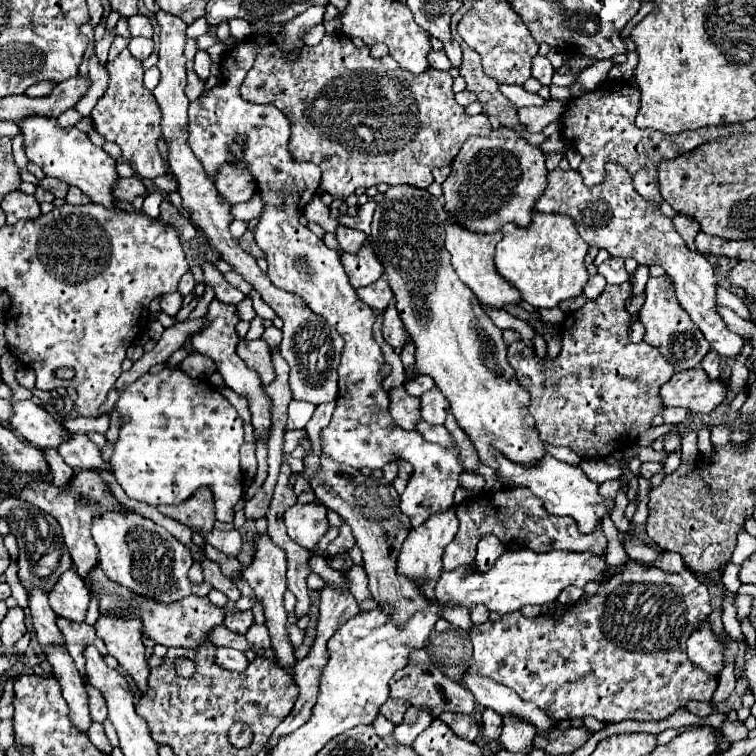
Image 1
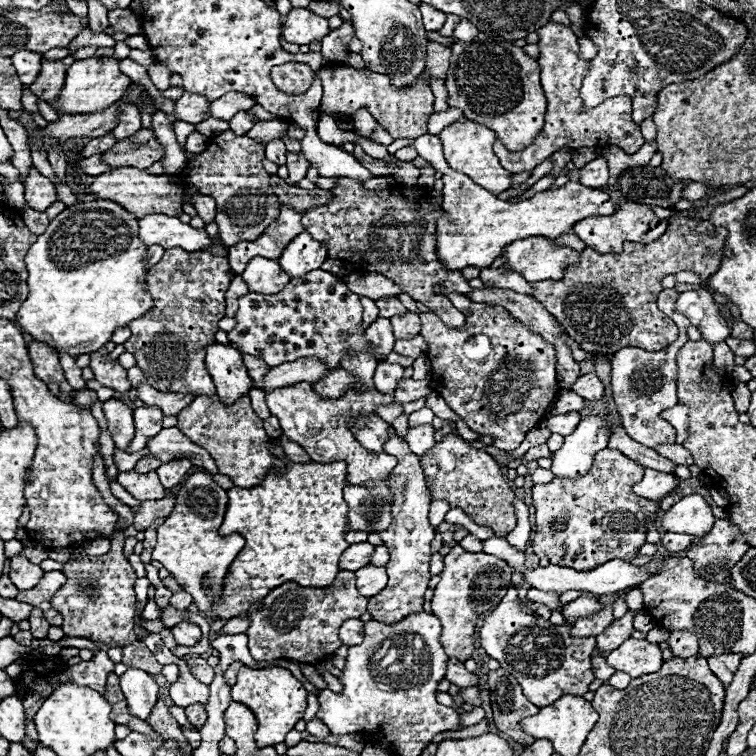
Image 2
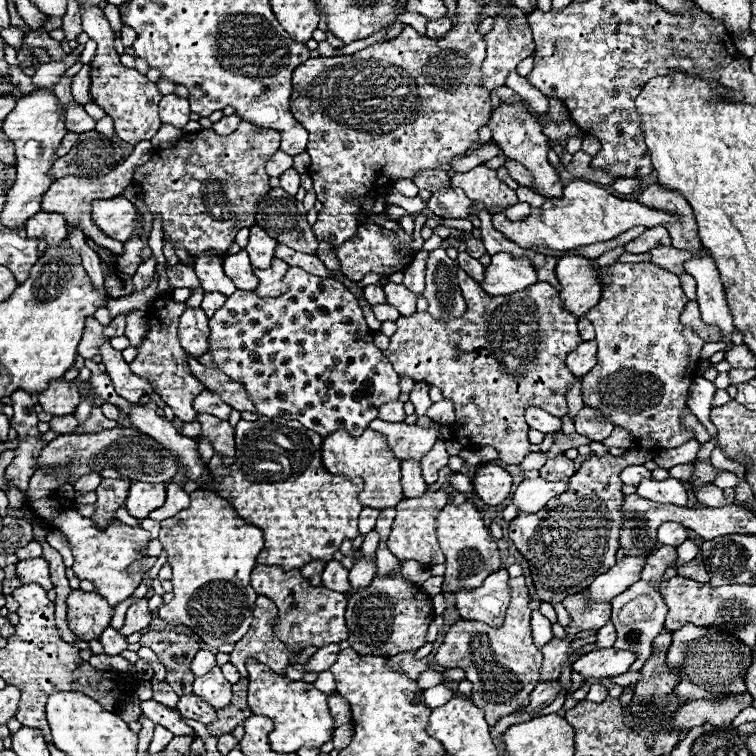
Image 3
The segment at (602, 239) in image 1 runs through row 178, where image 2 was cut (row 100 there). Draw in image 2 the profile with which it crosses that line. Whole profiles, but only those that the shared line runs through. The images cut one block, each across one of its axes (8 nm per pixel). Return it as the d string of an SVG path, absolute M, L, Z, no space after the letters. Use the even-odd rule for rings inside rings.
M548 22L544 28L538 30L540 34L540 68L542 68L542 86L548 98L548 110L546 110L546 122L536 140L528 148L522 148L520 152L506 150L498 140L494 142L494 152L500 158L500 164L510 172L524 172L536 168L540 162L544 162L548 156L552 156L560 148L604 148L604 146L620 146L626 154L634 154L642 144L644 136L640 132L640 126L632 120L632 108L630 108L630 96L616 96L608 98L602 104L594 108L584 108L580 100L580 88L582 80L588 74L588 60L582 60L578 56L578 38L576 34L562 24Z

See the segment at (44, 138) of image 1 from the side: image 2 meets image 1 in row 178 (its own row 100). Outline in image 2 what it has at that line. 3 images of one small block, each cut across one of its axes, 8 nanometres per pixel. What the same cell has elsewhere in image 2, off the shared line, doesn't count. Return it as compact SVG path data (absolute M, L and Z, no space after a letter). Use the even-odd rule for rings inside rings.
M92 56L86 60L76 60L66 72L64 90L62 90L56 106L60 106L66 114L88 114L88 112L102 112L110 104L118 102L132 82L126 74L122 74L118 64L120 64L120 60L108 58L108 56L104 56L104 58Z

